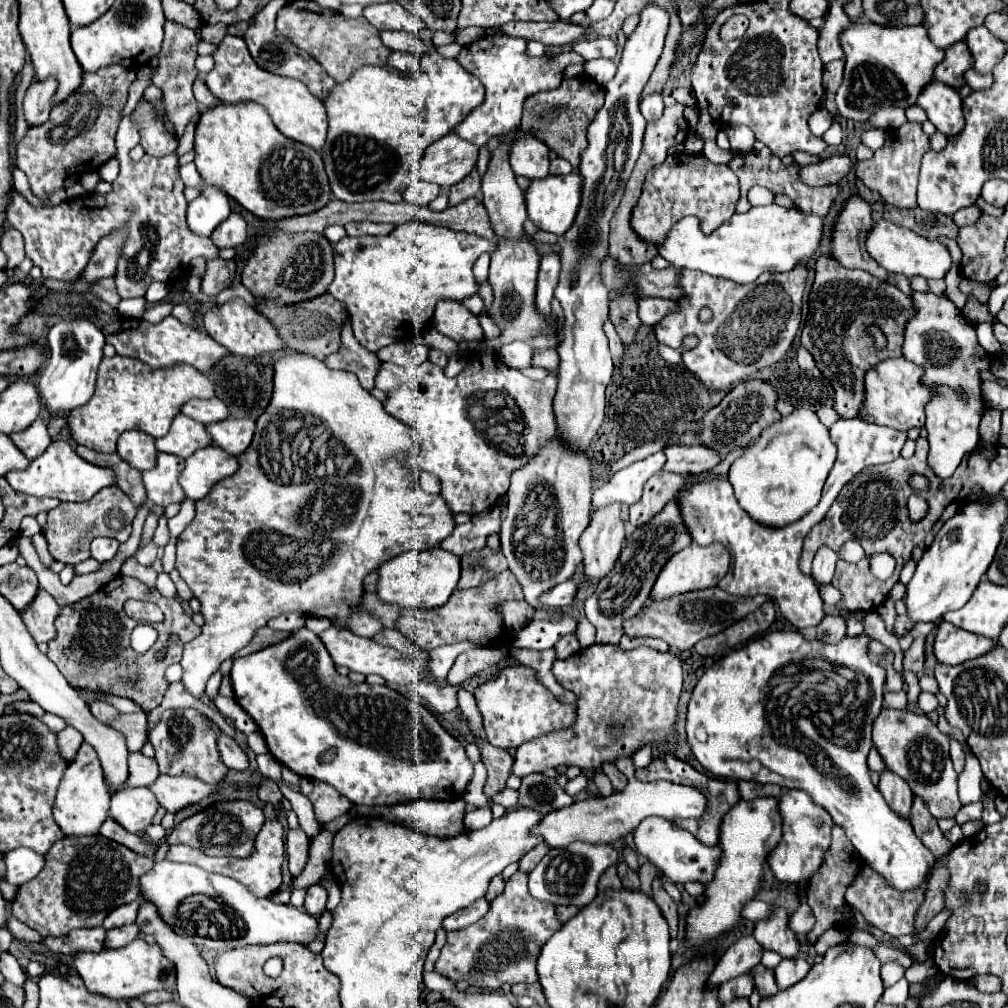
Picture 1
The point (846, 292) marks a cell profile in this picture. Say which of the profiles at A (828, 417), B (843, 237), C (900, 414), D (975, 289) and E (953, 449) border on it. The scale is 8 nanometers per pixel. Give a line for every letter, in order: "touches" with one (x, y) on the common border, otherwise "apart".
A: touches (837, 412)
B: touches (858, 269)
C: touches (863, 379)
D: apart
E: touches (905, 325)

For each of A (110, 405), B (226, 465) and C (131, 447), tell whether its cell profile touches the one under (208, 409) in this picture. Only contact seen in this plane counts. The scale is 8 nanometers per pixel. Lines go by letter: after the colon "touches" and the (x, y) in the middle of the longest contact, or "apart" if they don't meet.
A: touches (192, 398)
B: apart
C: apart

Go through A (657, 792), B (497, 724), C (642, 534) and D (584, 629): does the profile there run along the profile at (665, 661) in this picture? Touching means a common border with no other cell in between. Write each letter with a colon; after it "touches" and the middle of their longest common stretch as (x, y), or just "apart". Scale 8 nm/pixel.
A: touches (622, 755)
B: touches (553, 731)
C: touches (607, 643)
D: touches (589, 645)

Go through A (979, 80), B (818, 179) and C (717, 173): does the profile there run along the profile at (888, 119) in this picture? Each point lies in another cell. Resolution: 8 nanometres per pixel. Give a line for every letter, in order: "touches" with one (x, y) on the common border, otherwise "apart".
A: apart
B: apart
C: apart

